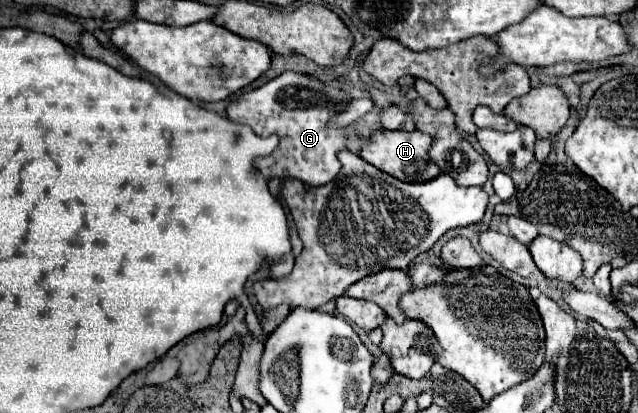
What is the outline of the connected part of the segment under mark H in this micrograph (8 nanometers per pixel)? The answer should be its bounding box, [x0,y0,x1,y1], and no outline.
[359,129,441,183]

